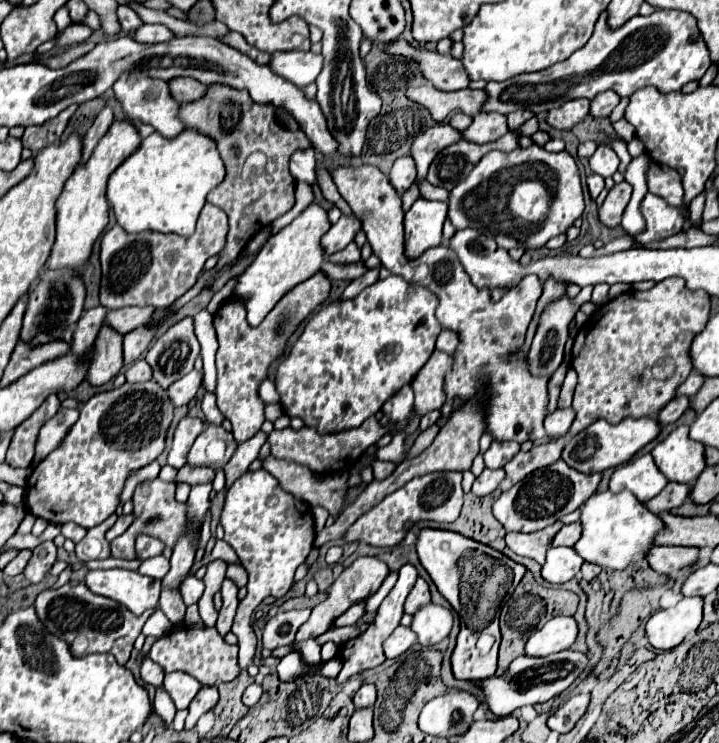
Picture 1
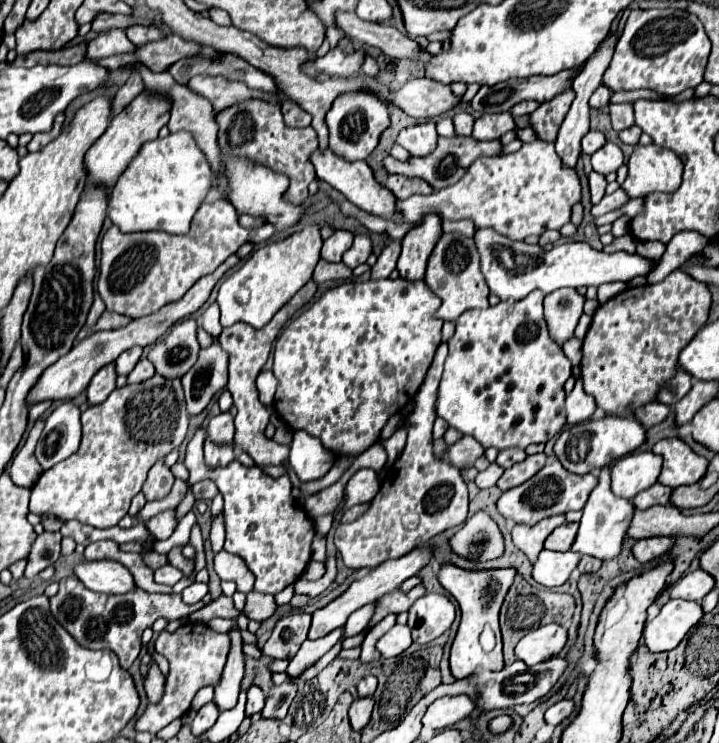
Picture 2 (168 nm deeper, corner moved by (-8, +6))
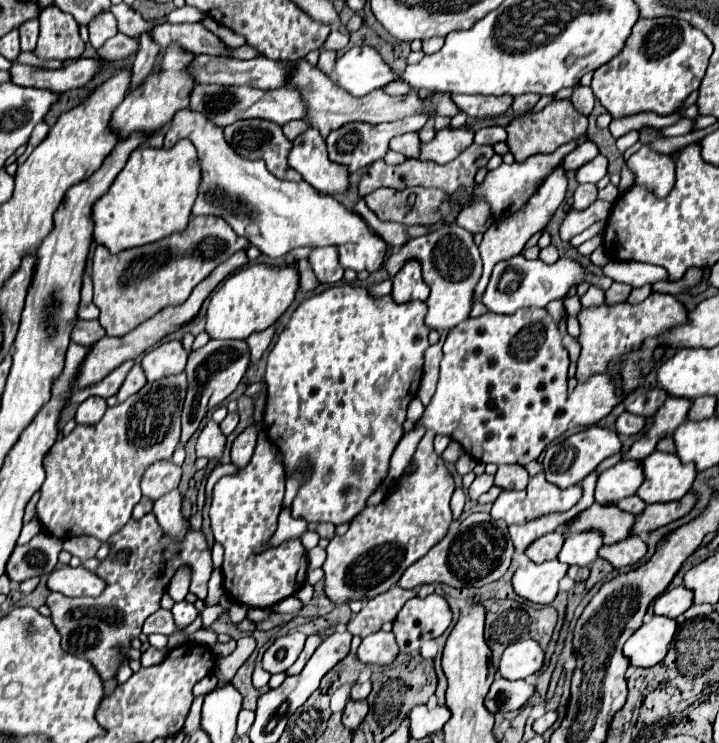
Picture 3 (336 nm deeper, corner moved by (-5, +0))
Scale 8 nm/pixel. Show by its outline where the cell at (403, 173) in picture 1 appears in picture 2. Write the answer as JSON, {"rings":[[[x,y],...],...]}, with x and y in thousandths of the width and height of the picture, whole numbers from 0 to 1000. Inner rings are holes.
{"rings":[[[542,234],[537,250],[548,258],[548,264],[554,269],[567,266],[570,261],[601,261],[604,258],[601,250],[592,242],[587,242],[587,240],[565,240],[559,234],[554,234],[554,237]]]}

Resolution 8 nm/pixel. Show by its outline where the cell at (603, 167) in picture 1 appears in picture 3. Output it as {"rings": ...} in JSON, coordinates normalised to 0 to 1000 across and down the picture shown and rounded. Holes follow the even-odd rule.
{"rings":[[[828,210],[822,218],[811,221],[811,223],[803,229],[800,237],[803,237],[803,245],[805,245],[805,248],[816,248],[816,245],[828,248],[828,245],[833,245],[841,234],[844,234],[844,215],[841,215],[841,210]]]}

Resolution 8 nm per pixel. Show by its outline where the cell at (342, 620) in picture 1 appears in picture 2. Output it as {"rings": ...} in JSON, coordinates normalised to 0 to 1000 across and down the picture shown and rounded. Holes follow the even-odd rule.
{"rings":[[[478,843],[462,848],[459,853],[453,853],[451,859],[442,859],[442,861],[426,861],[420,864],[417,869],[417,878],[403,888],[403,896],[401,896],[401,907],[403,910],[414,910],[420,902],[426,902],[428,896],[434,896],[439,888],[445,888],[467,864],[473,864],[473,859],[478,856]]]}

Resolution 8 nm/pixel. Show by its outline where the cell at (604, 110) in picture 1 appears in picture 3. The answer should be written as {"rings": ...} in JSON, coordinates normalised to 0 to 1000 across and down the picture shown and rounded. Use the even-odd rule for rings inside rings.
{"rings":[[[803,116],[803,118],[797,121],[797,127],[794,127],[791,135],[794,135],[794,140],[800,143],[800,148],[808,151],[808,153],[814,153],[814,156],[822,153],[825,140],[828,140],[828,129],[825,129],[822,118],[814,118],[814,116]]]}

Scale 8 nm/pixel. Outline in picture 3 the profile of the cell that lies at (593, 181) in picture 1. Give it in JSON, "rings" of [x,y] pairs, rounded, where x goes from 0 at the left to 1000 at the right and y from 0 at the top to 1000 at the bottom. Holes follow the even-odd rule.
{"rings":[[[805,248],[797,266],[800,266],[800,272],[797,272],[800,283],[819,280],[830,269],[830,253],[828,253],[828,248]]]}

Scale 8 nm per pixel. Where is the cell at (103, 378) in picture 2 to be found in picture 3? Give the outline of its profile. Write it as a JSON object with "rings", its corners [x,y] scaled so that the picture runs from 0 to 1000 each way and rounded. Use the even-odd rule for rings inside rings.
{"rings":[[[121,536],[115,544],[110,544],[104,568],[115,573],[129,573],[146,557],[146,552],[149,552],[149,544],[143,536]]]}

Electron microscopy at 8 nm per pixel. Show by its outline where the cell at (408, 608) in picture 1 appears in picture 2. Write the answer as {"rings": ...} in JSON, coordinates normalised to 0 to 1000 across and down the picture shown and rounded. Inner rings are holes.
{"rings":[[[581,786],[581,789],[576,789],[570,797],[542,797],[542,799],[534,799],[529,808],[526,808],[526,816],[523,816],[523,824],[520,824],[520,829],[517,829],[517,834],[515,834],[515,840],[512,840],[512,845],[515,843],[520,843],[526,834],[531,834],[537,826],[542,826],[542,824],[548,824],[548,826],[556,826],[556,824],[565,824],[579,808],[581,808],[581,802],[587,802],[587,799],[592,799],[592,791],[590,791],[590,786]]]}

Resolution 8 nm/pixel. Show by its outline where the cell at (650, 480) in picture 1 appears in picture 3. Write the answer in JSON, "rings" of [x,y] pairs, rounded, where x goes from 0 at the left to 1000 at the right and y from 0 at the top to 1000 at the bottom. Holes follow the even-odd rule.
{"rings":[[[864,619],[847,633],[839,633],[828,654],[828,676],[855,678],[864,670],[880,668],[894,649],[894,630],[886,619]]]}

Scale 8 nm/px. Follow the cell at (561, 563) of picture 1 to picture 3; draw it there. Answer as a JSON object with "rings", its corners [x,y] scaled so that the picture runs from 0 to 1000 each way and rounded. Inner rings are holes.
{"rings":[[[777,754],[755,756],[755,759],[730,759],[722,762],[711,778],[713,794],[719,802],[741,810],[741,813],[764,813],[775,802],[777,781],[789,773],[789,759]]]}

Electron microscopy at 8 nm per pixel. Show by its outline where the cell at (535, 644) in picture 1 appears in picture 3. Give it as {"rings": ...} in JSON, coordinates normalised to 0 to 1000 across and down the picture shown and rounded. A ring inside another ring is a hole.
{"rings":[[[744,861],[708,867],[697,883],[691,904],[702,915],[727,915],[755,896],[755,872]]]}

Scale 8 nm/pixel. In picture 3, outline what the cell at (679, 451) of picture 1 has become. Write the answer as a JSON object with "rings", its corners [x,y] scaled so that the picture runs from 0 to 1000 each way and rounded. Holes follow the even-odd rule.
{"rings":[[[908,608],[892,624],[897,646],[889,654],[886,668],[897,678],[944,673],[967,646],[967,627],[950,624],[939,611]]]}

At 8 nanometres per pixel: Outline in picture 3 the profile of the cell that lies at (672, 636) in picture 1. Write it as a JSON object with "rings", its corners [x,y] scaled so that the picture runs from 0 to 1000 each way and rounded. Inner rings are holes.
{"rings":[[[908,829],[866,869],[866,883],[872,883],[875,896],[905,899],[917,894],[930,875],[939,848],[939,834],[930,834],[925,829]]]}

